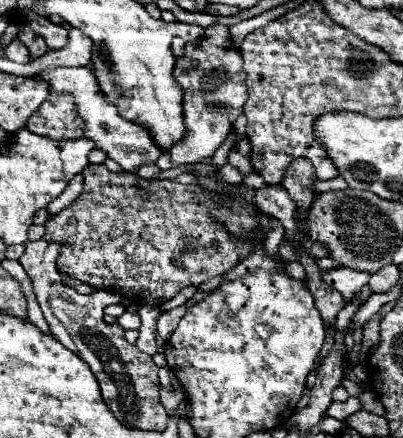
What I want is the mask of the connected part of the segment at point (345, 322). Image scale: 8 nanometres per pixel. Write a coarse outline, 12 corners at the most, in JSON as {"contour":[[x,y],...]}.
{"contour":[[347,303],[339,312],[334,329],[344,331],[361,303]]}

